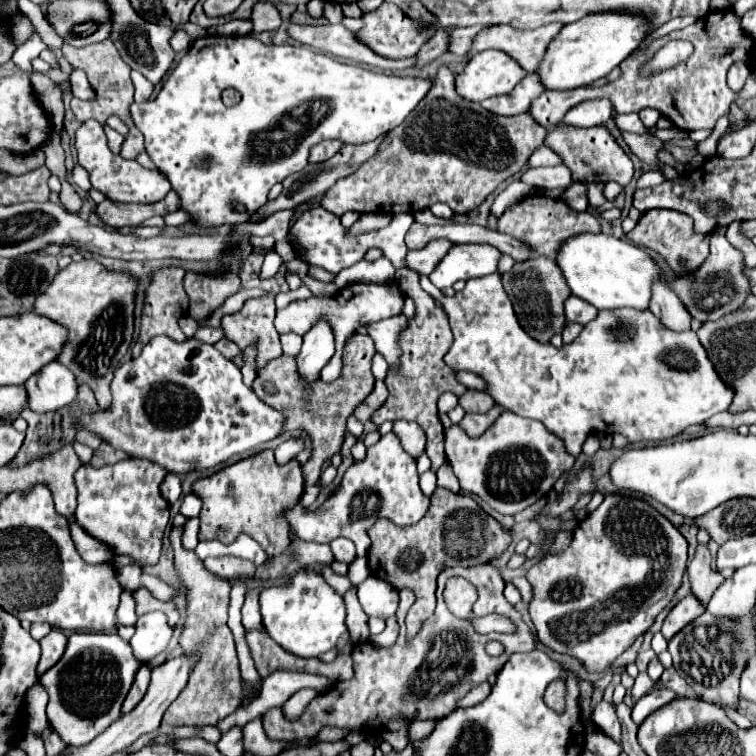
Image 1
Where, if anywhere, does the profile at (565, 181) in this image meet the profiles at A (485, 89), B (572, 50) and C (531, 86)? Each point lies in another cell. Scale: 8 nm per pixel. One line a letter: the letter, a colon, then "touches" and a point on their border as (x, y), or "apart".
A: apart
B: apart
C: apart

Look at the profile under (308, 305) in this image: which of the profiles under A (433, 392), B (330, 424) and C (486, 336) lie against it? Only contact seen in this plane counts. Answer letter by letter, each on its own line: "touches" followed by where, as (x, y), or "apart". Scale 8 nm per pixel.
A: touches (399, 289)
B: touches (342, 363)
C: apart

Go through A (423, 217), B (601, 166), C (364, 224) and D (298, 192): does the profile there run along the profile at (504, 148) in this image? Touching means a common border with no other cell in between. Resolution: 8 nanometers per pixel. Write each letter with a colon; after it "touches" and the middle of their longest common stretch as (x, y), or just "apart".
A: touches (420, 210)
B: touches (544, 138)
C: touches (377, 212)
D: touches (353, 171)

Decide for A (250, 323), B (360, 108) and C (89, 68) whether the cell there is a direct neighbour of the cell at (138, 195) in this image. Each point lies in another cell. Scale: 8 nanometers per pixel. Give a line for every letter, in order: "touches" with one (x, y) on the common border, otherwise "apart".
A: apart
B: touches (166, 177)
C: touches (93, 119)

